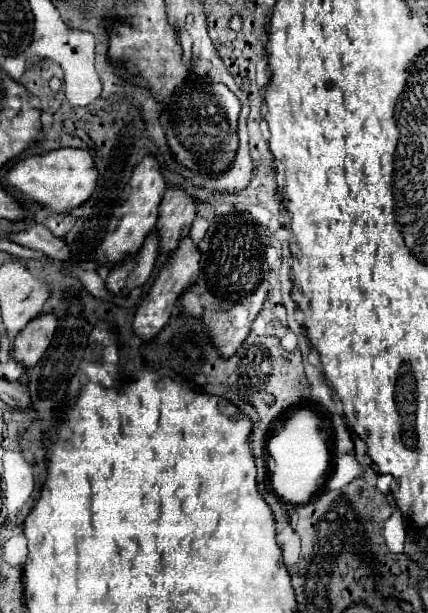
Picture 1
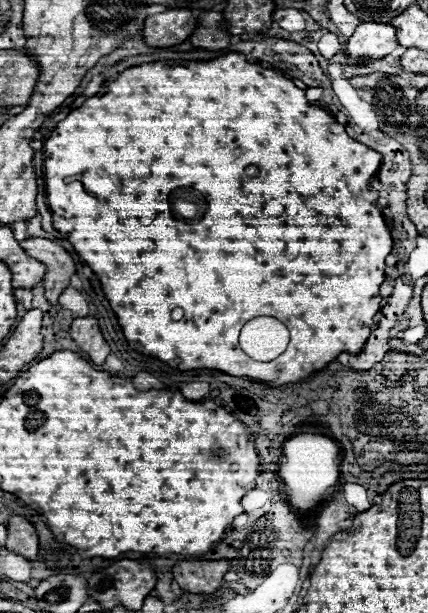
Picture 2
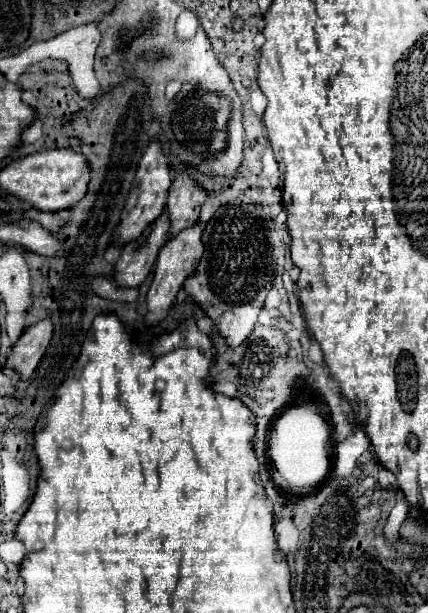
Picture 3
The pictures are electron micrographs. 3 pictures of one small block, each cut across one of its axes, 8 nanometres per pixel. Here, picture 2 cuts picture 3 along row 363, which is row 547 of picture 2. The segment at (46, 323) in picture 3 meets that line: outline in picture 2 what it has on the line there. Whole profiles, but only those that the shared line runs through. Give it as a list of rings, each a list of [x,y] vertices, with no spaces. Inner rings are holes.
[[[12,516],[8,520],[8,540],[6,548],[14,554],[24,556],[26,560],[36,560],[38,554],[38,536],[34,526],[22,518],[22,516]]]

